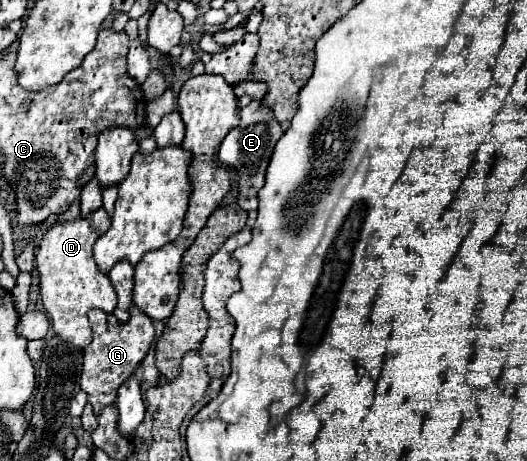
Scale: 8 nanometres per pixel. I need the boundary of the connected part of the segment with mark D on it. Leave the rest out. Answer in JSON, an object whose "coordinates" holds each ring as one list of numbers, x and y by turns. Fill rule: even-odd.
{"coordinates":[[101,207,93,211,89,217,67,223,53,223,39,243,35,263,39,271,39,293,43,299,43,309,53,321,53,331,63,337,67,343,75,347,87,347,93,333,87,319,89,309,103,309,113,313,117,305,115,289,105,273,99,271,93,259,93,243,109,229,111,219,107,211]]}

